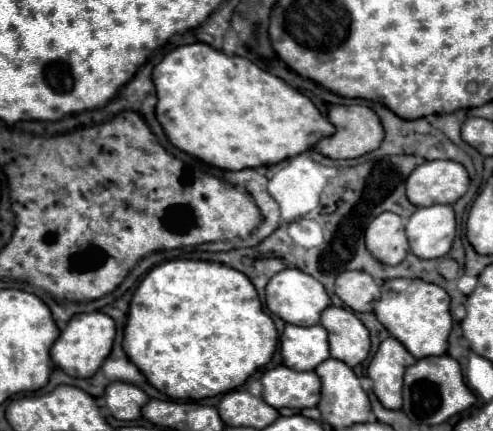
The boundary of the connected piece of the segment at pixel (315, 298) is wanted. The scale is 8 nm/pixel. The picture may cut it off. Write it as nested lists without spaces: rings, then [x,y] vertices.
[[[283,269],[269,279],[265,287],[265,303],[267,303],[267,309],[273,315],[281,317],[285,323],[309,327],[309,325],[319,323],[321,311],[329,307],[329,295],[315,277],[303,273],[301,269]]]

